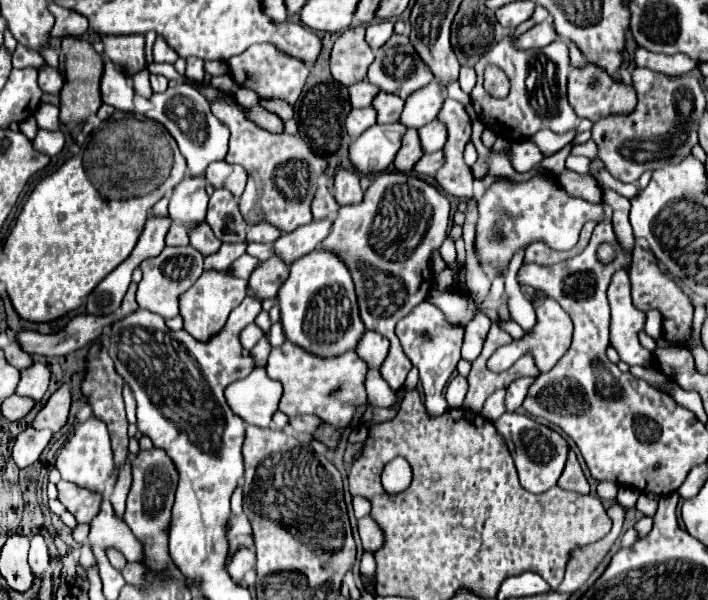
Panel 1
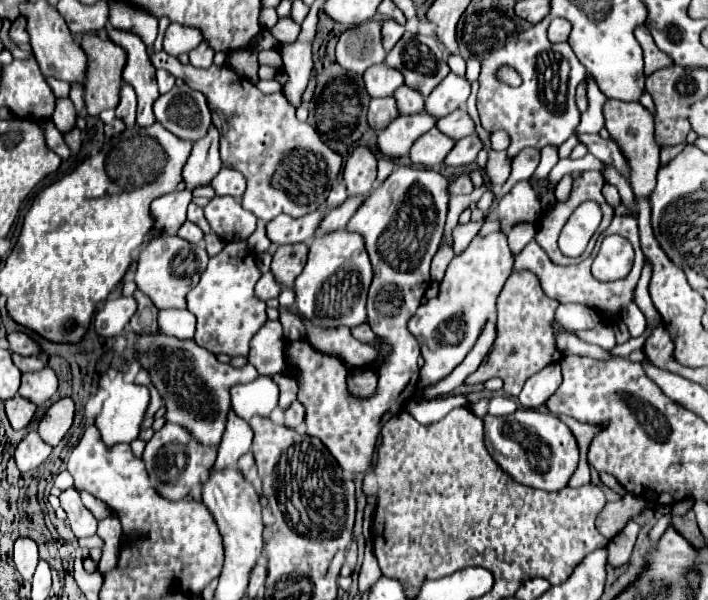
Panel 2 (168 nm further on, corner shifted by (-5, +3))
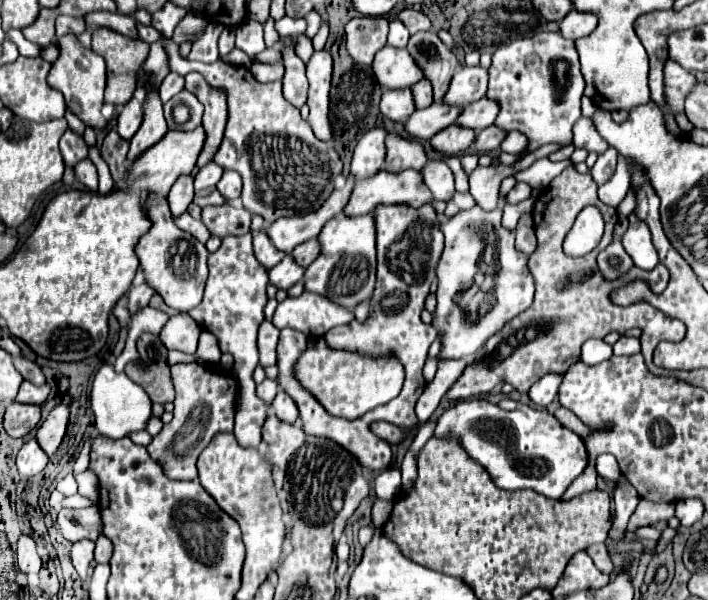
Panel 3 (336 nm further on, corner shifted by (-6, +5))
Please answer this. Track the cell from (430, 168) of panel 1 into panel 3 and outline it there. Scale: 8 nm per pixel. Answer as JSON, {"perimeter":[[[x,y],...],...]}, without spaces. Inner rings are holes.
{"perimeter":[[[488,126],[488,128],[484,128],[482,132],[478,132],[472,150],[474,150],[476,154],[494,152],[496,148],[500,148],[500,144],[502,144],[502,140],[506,138],[506,134],[508,134],[508,132],[502,130],[502,128],[498,128],[498,126]]]}

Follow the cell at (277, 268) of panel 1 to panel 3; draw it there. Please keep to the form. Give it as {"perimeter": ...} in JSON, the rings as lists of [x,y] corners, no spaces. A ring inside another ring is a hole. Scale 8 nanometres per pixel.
{"perimeter":[[[310,240],[310,242],[304,242],[300,246],[296,246],[296,250],[292,252],[294,260],[300,264],[300,266],[310,266],[310,262],[314,262],[320,254],[320,246],[318,246],[318,240]]]}

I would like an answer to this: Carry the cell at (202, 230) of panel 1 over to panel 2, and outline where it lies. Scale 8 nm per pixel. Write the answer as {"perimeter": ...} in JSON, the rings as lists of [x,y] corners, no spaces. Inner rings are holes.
{"perimeter":[[[189,204],[189,212],[187,212],[187,220],[191,220],[193,224],[197,224],[205,234],[209,234],[211,232],[211,228],[209,228],[209,222],[205,220],[205,216],[203,216],[203,208],[199,208],[197,204]]]}

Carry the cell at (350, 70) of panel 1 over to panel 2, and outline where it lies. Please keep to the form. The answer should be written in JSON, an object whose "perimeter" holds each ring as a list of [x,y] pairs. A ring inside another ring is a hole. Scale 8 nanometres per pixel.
{"perimeter":[[[369,20],[345,30],[339,36],[335,58],[345,70],[357,74],[363,74],[373,64],[381,64],[385,60],[385,50],[381,46],[381,22]]]}

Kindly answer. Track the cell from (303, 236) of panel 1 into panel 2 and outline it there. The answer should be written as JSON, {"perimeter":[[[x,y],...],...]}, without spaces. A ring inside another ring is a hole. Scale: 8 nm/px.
{"perimeter":[[[351,196],[351,198],[347,198],[341,206],[329,210],[329,212],[325,214],[325,218],[321,220],[317,232],[329,234],[329,232],[335,232],[335,230],[345,228],[347,222],[349,222],[349,218],[351,218],[351,216],[355,214],[355,210],[361,206],[361,202],[363,202],[363,196]]]}

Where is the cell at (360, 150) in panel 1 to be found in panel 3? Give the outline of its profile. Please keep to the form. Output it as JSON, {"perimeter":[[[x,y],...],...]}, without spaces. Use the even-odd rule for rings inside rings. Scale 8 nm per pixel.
{"perimeter":[[[432,104],[424,110],[416,110],[408,122],[406,130],[412,138],[418,140],[430,140],[440,130],[452,126],[458,118],[458,114],[464,110],[464,106],[450,106],[450,104]]]}

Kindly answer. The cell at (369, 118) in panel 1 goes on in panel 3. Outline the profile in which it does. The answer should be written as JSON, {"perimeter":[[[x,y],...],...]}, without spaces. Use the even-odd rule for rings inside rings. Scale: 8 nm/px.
{"perimeter":[[[402,88],[402,90],[386,90],[382,94],[382,102],[380,102],[380,112],[390,118],[390,120],[398,120],[398,122],[406,122],[406,118],[410,118],[410,114],[416,110],[414,106],[414,96],[410,94],[410,88]]]}

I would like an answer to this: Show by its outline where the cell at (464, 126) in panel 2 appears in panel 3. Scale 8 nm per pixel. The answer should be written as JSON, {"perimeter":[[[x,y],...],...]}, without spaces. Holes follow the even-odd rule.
{"perimeter":[[[482,98],[478,102],[472,102],[464,108],[464,112],[458,116],[456,124],[458,126],[468,126],[472,130],[484,130],[486,126],[494,124],[494,118],[498,116],[498,102],[490,100],[490,98]]]}

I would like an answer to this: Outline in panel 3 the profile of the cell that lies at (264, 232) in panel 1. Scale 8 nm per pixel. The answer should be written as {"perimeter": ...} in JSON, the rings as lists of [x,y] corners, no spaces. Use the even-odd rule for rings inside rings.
{"perimeter":[[[350,174],[346,178],[344,188],[334,190],[330,194],[330,198],[314,214],[294,216],[294,218],[280,218],[274,224],[266,226],[264,232],[268,234],[268,238],[272,240],[272,244],[278,250],[290,254],[298,244],[316,238],[330,218],[344,212],[344,206],[348,202],[350,194],[352,194],[352,188],[354,188],[354,176]]]}

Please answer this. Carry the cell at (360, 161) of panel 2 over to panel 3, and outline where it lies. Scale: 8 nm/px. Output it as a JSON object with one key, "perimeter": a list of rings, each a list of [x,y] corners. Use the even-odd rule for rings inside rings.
{"perimeter":[[[374,128],[360,138],[352,158],[352,174],[356,176],[356,180],[370,178],[378,170],[382,170],[386,158],[386,134],[388,132],[384,128]]]}

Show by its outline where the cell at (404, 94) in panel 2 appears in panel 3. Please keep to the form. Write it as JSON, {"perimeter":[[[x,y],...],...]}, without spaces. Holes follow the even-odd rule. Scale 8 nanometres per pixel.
{"perimeter":[[[420,80],[412,86],[416,108],[428,108],[432,104],[432,86],[430,80]]]}

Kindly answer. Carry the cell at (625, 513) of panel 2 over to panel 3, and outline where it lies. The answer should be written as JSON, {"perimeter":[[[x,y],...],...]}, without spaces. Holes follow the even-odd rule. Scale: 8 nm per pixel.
{"perimeter":[[[640,500],[638,508],[634,510],[630,522],[628,522],[628,532],[632,534],[634,530],[642,528],[642,526],[650,526],[654,522],[668,522],[674,516],[674,502],[666,502],[666,504],[656,504],[650,500]]]}

